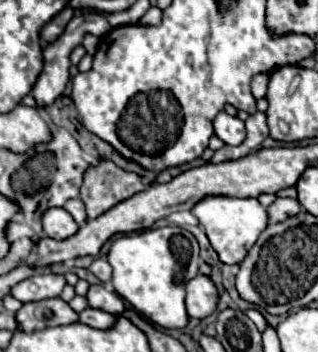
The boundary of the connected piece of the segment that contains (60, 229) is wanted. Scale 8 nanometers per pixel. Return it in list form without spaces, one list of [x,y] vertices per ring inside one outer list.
[[[48,209],[42,217],[44,233],[52,239],[66,239],[78,231],[78,223],[64,209]]]

